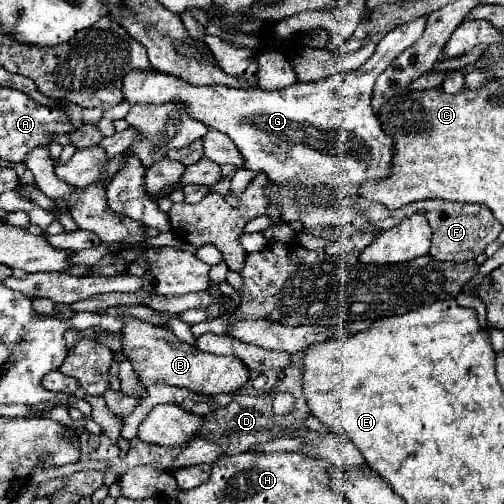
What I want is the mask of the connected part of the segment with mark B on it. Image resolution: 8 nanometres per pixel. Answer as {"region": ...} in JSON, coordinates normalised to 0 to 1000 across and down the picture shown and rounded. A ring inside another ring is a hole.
{"region":[[[240,627],[248,639],[244,651],[244,694],[252,714],[264,722],[276,758],[292,770],[300,762],[335,762],[371,770],[387,782],[435,782],[435,778],[470,778],[494,754],[494,734],[462,706],[423,706],[391,694],[379,683],[359,679],[339,655],[280,639],[264,627]]]}

